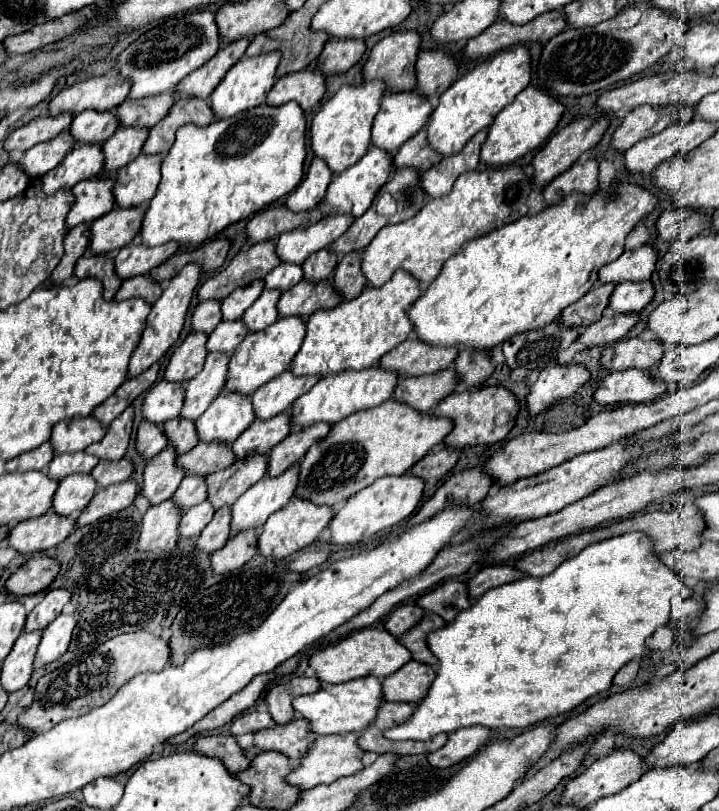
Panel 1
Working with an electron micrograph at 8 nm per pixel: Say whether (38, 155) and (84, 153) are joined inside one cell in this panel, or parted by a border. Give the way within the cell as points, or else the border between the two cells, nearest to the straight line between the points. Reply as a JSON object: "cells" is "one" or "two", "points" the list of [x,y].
{"cells":"two","points":[[30,177],[42,176],[55,169],[55,166],[60,164],[63,158],[76,145]]}

